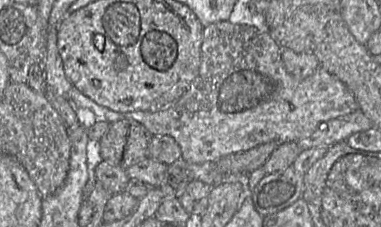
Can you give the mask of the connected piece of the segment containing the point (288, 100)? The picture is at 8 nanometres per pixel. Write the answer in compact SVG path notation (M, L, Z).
M229 20L205 26L201 65L190 88L175 103L164 109L126 112L124 118L142 124L152 135L171 136L181 148L183 164L202 164L216 162L271 141L278 144L298 142L309 137L320 123L359 110L351 91L327 70L320 67L304 79L296 79L290 75L282 62L282 49L264 29L233 24Z

